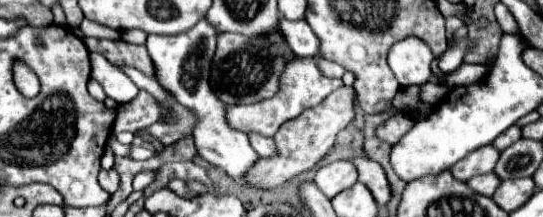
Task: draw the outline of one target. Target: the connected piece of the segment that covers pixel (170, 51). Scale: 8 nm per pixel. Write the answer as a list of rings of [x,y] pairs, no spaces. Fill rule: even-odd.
[[[200,20],[194,28],[176,36],[150,34],[146,48],[158,68],[158,82],[174,96],[176,102],[194,110],[198,118],[202,118],[202,122],[198,122],[198,130],[194,130],[194,144],[198,154],[212,166],[222,168],[234,180],[244,180],[248,170],[258,162],[258,154],[250,146],[246,134],[226,126],[226,106],[218,102],[218,98],[210,90],[208,76],[210,60],[216,50],[216,30],[206,20]]]

